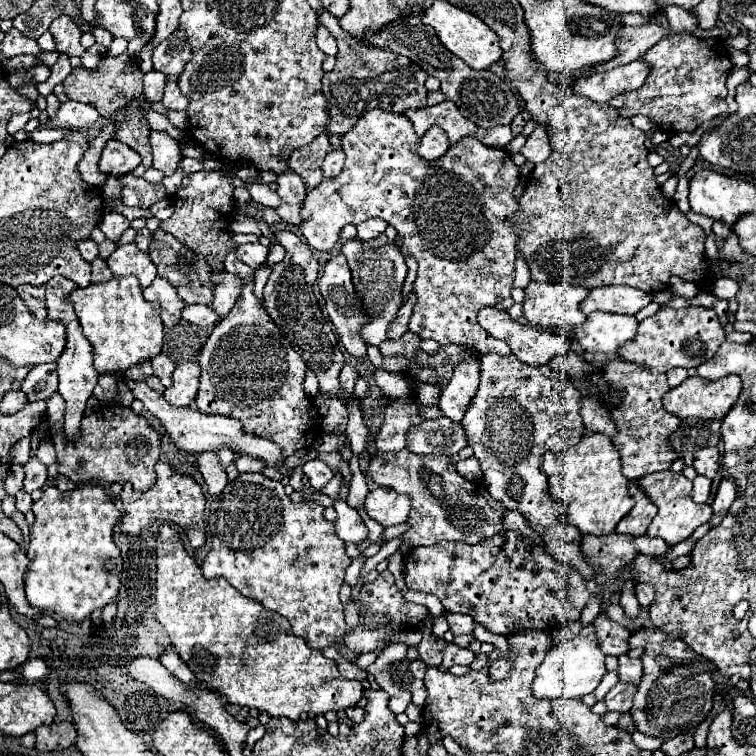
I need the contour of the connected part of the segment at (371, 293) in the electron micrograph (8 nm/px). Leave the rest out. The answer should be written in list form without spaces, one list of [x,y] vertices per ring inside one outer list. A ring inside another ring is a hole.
[[[357,240],[345,242],[341,252],[345,254],[345,258],[351,266],[353,286],[355,286],[359,298],[363,300],[363,308],[369,318],[369,322],[365,326],[361,326],[359,334],[369,346],[379,346],[383,340],[387,340],[389,324],[397,318],[397,312],[403,304],[403,282],[407,276],[407,266],[405,266],[403,254],[395,242],[373,248],[373,246],[367,246],[365,242],[357,242]]]

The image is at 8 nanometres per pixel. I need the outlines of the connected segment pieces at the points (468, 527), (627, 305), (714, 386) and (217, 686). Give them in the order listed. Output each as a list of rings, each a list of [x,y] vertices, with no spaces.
[[[409,450],[387,452],[371,460],[369,476],[379,486],[389,486],[411,498],[413,504],[407,518],[407,530],[401,534],[401,540],[409,546],[429,546],[439,540],[477,544],[483,538],[491,538],[505,530],[505,506],[491,498],[483,484],[459,476],[449,462],[449,456],[419,456]]]
[[[605,286],[595,288],[589,292],[589,296],[581,302],[581,310],[585,314],[591,312],[613,312],[613,314],[627,314],[633,316],[641,308],[645,308],[651,302],[651,296],[629,286]]]
[[[729,374],[719,380],[705,380],[705,378],[693,376],[683,380],[679,386],[671,388],[663,396],[663,406],[679,418],[695,416],[695,418],[707,418],[707,420],[721,420],[729,412],[729,408],[737,402],[739,392],[741,392],[741,380],[735,374]]]
[[[163,526],[163,528],[159,530],[159,538],[157,538],[157,592],[155,592],[155,598],[157,598],[157,620],[163,624],[165,632],[169,634],[175,652],[183,658],[183,662],[191,668],[191,672],[197,676],[199,682],[211,686],[209,690],[215,690],[215,692],[219,692],[221,696],[225,696],[229,704],[247,706],[247,708],[257,708],[257,710],[267,712],[267,714],[271,714],[271,716],[275,716],[275,718],[285,716],[285,718],[297,722],[299,716],[301,716],[303,712],[309,712],[309,714],[315,714],[315,716],[317,716],[317,714],[323,714],[323,712],[329,712],[329,710],[339,712],[339,710],[353,708],[353,706],[357,706],[359,698],[363,696],[363,686],[361,686],[361,682],[341,678],[335,660],[325,658],[323,652],[317,650],[317,648],[311,648],[311,646],[307,644],[307,640],[303,640],[303,638],[299,638],[299,636],[293,636],[287,618],[283,618],[283,616],[277,614],[277,612],[271,612],[271,610],[263,608],[263,606],[257,604],[255,600],[249,600],[249,598],[241,596],[231,584],[227,584],[225,578],[213,578],[213,580],[207,580],[207,578],[203,576],[201,568],[195,564],[195,560],[185,552],[185,546],[183,546],[183,542],[181,542],[179,532],[173,530],[171,526]]]

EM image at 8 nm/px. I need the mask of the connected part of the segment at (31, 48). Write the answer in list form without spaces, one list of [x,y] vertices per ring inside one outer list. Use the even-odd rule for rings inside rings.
[[[11,28],[3,42],[1,42],[1,54],[3,56],[17,56],[17,54],[31,54],[35,56],[37,60],[41,58],[43,50],[39,48],[37,40],[35,38],[29,38],[29,36],[23,36],[17,28]]]

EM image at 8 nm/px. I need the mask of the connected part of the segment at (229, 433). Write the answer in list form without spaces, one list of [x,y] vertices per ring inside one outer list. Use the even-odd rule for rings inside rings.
[[[127,382],[129,390],[133,392],[133,396],[137,400],[143,402],[143,406],[163,424],[163,428],[167,430],[167,434],[171,436],[173,444],[181,450],[187,452],[205,452],[205,450],[219,450],[223,446],[229,446],[233,452],[243,452],[255,458],[265,460],[269,466],[281,464],[281,448],[277,448],[273,442],[269,440],[261,440],[255,436],[249,436],[241,430],[241,422],[229,418],[229,416],[211,416],[211,414],[201,414],[199,410],[191,410],[191,408],[177,408],[167,404],[167,400],[157,394],[155,390],[151,390],[145,382]]]

